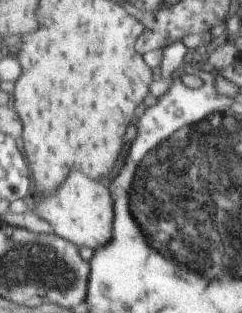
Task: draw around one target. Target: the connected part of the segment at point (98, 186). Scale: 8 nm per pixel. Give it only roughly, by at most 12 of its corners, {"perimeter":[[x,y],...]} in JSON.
{"perimeter":[[71,171],[36,215],[79,247],[108,244],[113,199],[103,181]]}

